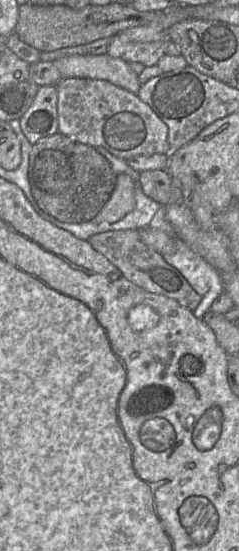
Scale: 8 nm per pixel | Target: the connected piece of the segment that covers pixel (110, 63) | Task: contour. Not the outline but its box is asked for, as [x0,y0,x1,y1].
[53,53,141,94]

